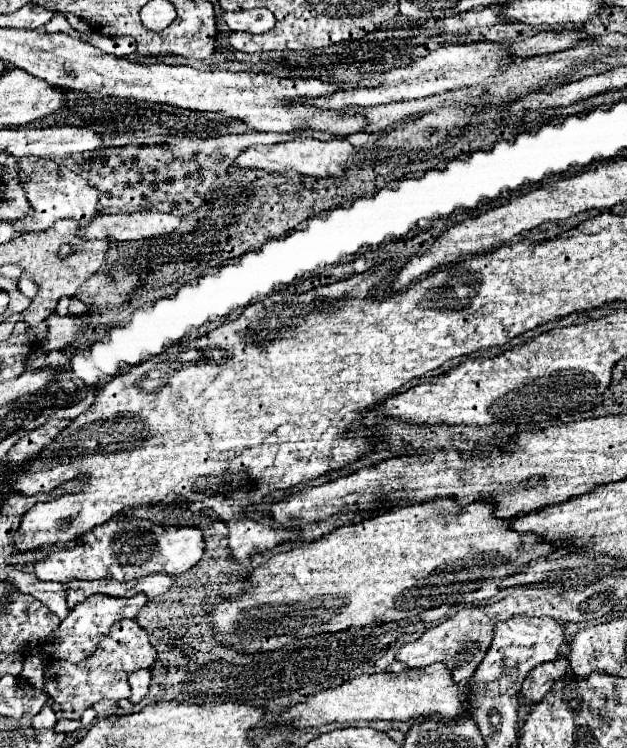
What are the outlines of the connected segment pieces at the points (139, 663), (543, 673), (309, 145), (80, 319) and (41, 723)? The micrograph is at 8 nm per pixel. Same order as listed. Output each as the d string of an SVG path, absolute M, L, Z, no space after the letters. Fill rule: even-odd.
M121 619L117 621L109 635L97 645L93 655L73 665L69 661L51 661L45 665L43 673L43 691L61 707L61 717L79 719L85 709L93 707L103 697L119 701L131 697L131 687L127 683L129 673L137 669L149 669L155 663L155 649L149 643L147 633L133 621Z
M559 655L555 661L541 663L535 669L529 671L527 679L523 681L523 687L519 691L519 699L525 703L539 703L547 691L551 691L555 679L559 679L569 667L567 657Z
M295 135L289 141L275 143L275 145L251 145L243 149L235 157L237 167L245 169L263 169L263 171L273 171L273 173L289 173L297 171L303 175L315 175L315 177L343 177L343 165L345 161L353 161L357 157L355 147L349 145L347 139L333 139L333 141L319 141L309 135Z
M51 313L47 317L47 325L49 325L49 337L45 343L41 343L41 347L45 351L57 351L61 347L65 347L67 343L71 343L75 339L75 333L83 331L85 325L89 323L87 315L67 315L67 317L59 317L55 313Z
M45 705L35 717L33 717L33 727L35 729L53 729L57 723L55 711L51 709L51 705Z

